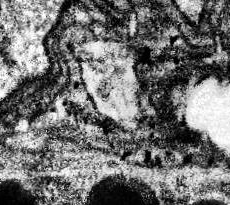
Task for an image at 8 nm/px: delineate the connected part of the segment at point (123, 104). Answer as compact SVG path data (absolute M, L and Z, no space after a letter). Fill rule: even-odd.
M97 36L77 44L73 48L73 54L81 64L83 84L97 112L123 130L137 130L139 120L143 116L137 102L137 94L141 92L141 80L135 72L137 50L131 48L127 42L117 42L117 40L107 40L103 36Z

